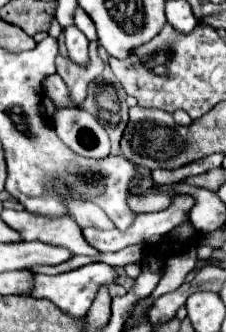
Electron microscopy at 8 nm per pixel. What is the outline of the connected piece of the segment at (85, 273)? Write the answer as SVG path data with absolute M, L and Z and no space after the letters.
M91 262L85 264L77 270L65 272L65 274L57 274L57 276L45 276L45 274L37 274L35 276L35 288L29 292L35 298L49 298L51 302L55 302L57 306L61 306L61 310L65 310L65 314L71 316L85 316L99 286L109 286L109 284L117 284L119 274L113 266L103 264L103 262Z

